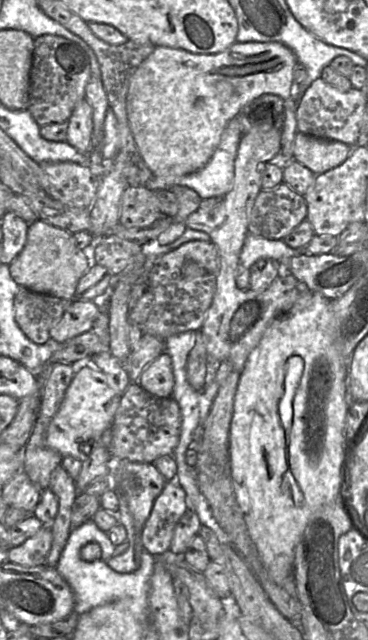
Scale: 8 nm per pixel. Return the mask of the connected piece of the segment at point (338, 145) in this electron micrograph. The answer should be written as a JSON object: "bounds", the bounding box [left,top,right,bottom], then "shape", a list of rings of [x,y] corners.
{"bounds":[293,132,352,175],"shape":[[[298,132],[295,135],[293,155],[296,161],[318,175],[341,165],[352,149],[340,141],[320,139]]]}

